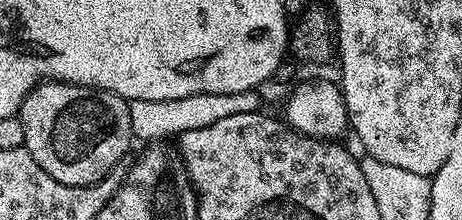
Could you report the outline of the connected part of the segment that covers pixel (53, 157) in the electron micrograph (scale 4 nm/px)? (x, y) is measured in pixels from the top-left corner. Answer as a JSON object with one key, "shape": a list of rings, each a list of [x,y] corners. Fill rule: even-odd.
{"shape":[[[47,81],[26,95],[21,104],[19,120],[25,136],[24,149],[31,154],[39,167],[59,183],[96,185],[114,172],[113,168],[125,157],[129,144],[135,138],[131,131],[129,102],[106,89],[90,89],[88,85],[70,85],[64,81]]]}

